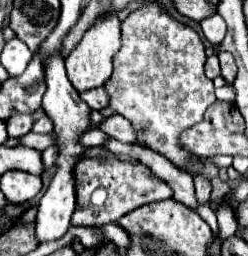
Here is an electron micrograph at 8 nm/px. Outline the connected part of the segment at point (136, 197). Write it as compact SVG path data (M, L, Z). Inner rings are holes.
M113 155L103 157L103 159L91 159L91 157L81 159L73 169L73 177L75 177L75 191L77 191L77 207L73 213L73 225L79 225L79 227L99 227L105 223L115 223L125 213L141 205L163 201L173 195L171 187L159 177L155 177L145 165L131 163L131 161L119 161ZM101 185L103 189L107 189L107 201L97 207L91 203L91 193L99 189Z

